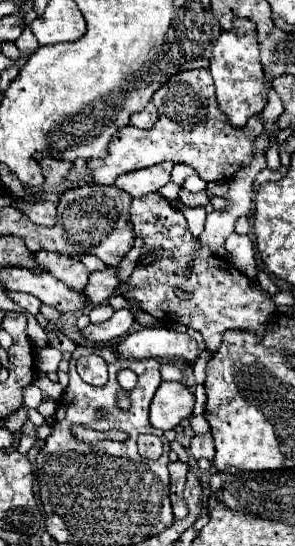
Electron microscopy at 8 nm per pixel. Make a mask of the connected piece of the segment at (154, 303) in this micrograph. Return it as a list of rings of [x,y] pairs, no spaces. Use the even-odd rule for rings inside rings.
[[[146,194],[142,198],[132,200],[130,220],[138,238],[144,240],[142,256],[146,252],[158,252],[150,264],[142,264],[144,268],[136,268],[130,276],[132,290],[128,292],[148,314],[164,322],[164,314],[178,324],[200,330],[204,334],[206,348],[216,352],[220,348],[222,336],[226,330],[246,330],[254,336],[264,336],[266,324],[270,324],[276,304],[264,296],[264,292],[240,270],[228,264],[224,258],[216,256],[204,244],[198,244],[198,238],[190,234],[186,218],[180,210],[176,210],[166,198],[160,194]],[[180,262],[190,262],[192,274],[190,278],[180,274]],[[176,290],[192,292],[190,300],[180,300]]]

